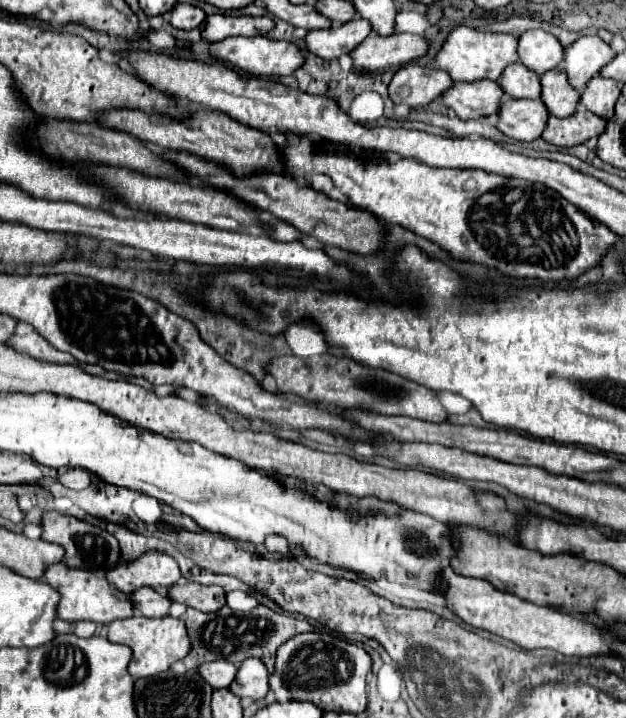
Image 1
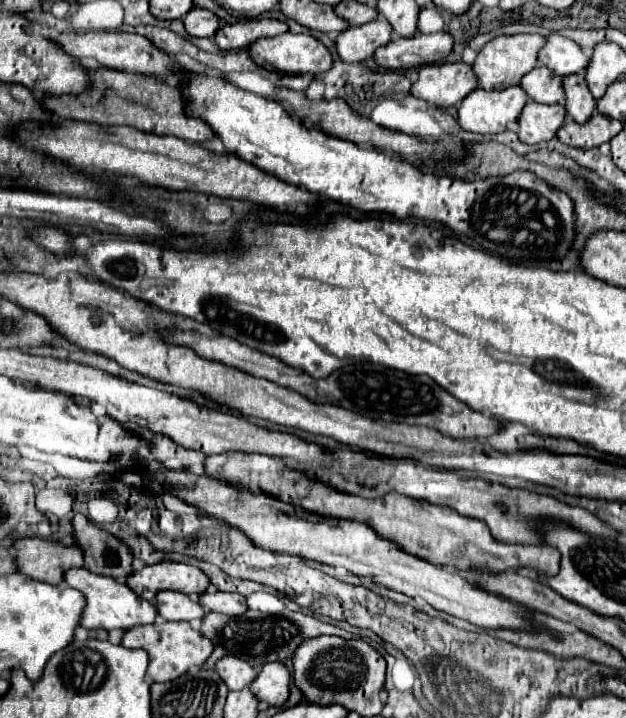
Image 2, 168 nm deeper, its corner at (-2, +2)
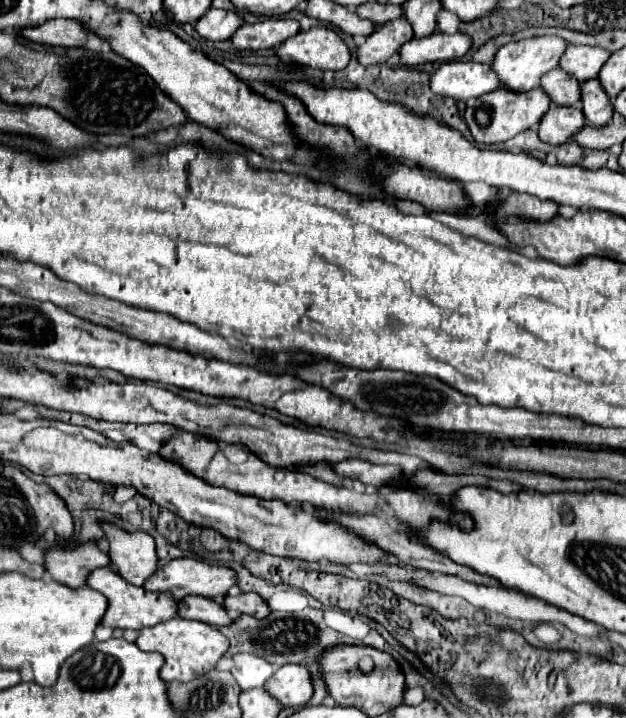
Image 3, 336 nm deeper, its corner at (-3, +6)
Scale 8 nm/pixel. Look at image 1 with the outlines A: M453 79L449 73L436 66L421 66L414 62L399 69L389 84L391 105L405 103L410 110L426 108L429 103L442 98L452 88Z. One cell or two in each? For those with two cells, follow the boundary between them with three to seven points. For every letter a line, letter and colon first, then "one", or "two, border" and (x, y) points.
A: one

